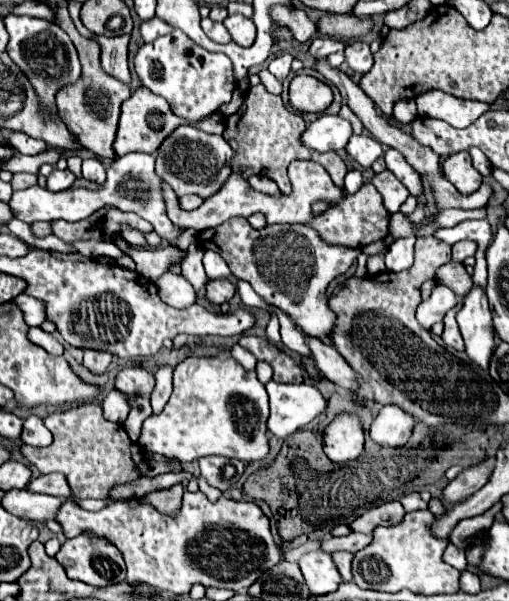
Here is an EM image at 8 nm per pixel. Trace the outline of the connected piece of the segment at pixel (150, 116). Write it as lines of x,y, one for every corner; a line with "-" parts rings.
139,87
123,105
121,105
121,119
119,119
119,131
117,131
117,139
113,143
113,149
117,149
117,155
125,155
131,151
141,151
141,153
153,153
157,151
157,147
161,145
161,141
179,125
187,123
185,119
177,117
169,103
155,95
153,91
149,91
147,87

